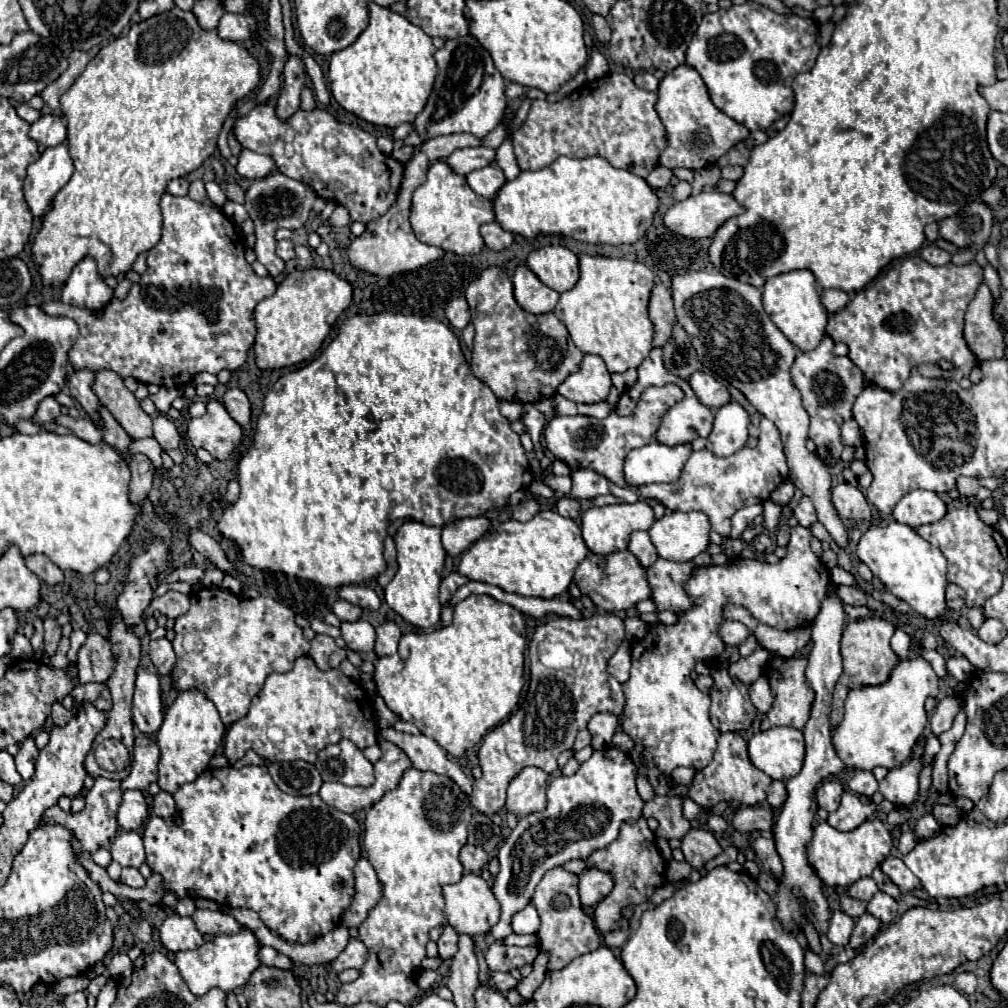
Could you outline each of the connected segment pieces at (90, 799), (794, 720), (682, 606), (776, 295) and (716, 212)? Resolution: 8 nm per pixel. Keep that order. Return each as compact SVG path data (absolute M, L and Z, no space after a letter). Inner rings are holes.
M96 778L94 786L88 790L86 794L86 808L80 814L68 814L64 810L60 810L58 806L52 806L44 812L42 820L46 824L64 824L66 828L76 832L76 838L80 840L82 848L86 852L94 852L102 846L108 846L112 836L116 836L118 832L118 822L116 822L116 812L122 800L122 788L120 788L120 780L108 780L108 778Z
M770 656L770 660L764 664L764 676L770 680L772 692L776 696L774 696L772 708L766 712L766 716L762 720L762 730L768 730L772 726L794 726L798 730L804 728L804 724L810 718L810 708L814 702L814 692L812 692L812 688L808 688L804 670L806 670L804 656L792 656L792 658Z
M702 552L694 560L688 562L672 562L658 558L652 568L648 568L648 582L652 588L652 600L656 602L658 610L670 612L684 612L692 606L690 596L684 592L682 584L690 578L692 570L698 566L712 564L708 552Z
M790 270L768 278L762 288L762 296L766 314L798 350L814 350L820 344L826 334L828 312L820 302L818 282L810 270Z
M712 190L674 204L666 212L664 224L684 238L698 240L714 236L716 228L740 212L744 212L744 208L738 200L734 200L732 194Z

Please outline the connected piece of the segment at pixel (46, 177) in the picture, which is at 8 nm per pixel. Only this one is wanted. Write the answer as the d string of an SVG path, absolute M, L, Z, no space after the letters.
M66 144L46 148L42 156L28 166L24 178L24 200L34 218L44 218L52 208L56 192L70 180L74 172Z

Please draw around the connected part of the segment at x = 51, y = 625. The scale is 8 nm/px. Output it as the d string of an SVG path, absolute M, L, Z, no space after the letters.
M44 620L44 652L48 656L54 656L56 650L58 650L58 642L62 638L62 632L60 632L60 626L56 620Z

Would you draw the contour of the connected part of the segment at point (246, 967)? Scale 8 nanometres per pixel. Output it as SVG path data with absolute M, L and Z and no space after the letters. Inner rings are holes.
M242 930L240 934L232 936L214 936L210 942L204 942L196 952L184 950L174 954L174 964L178 966L180 976L192 990L192 994L202 996L210 988L220 988L224 992L232 992L234 988L240 988L248 982L250 974L260 966L258 954L258 940L250 930Z

